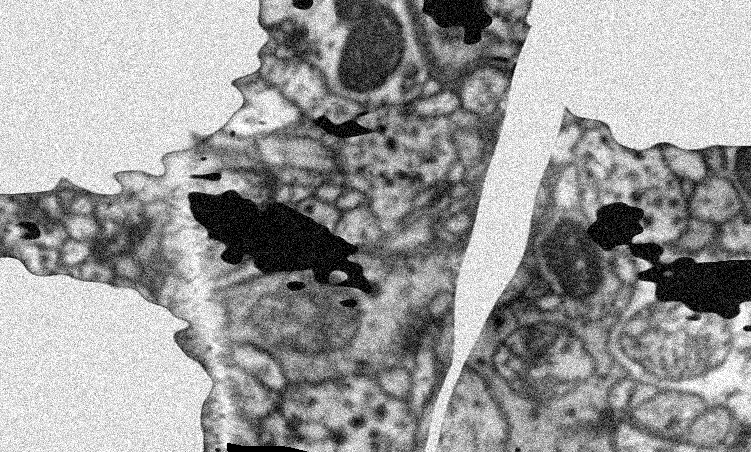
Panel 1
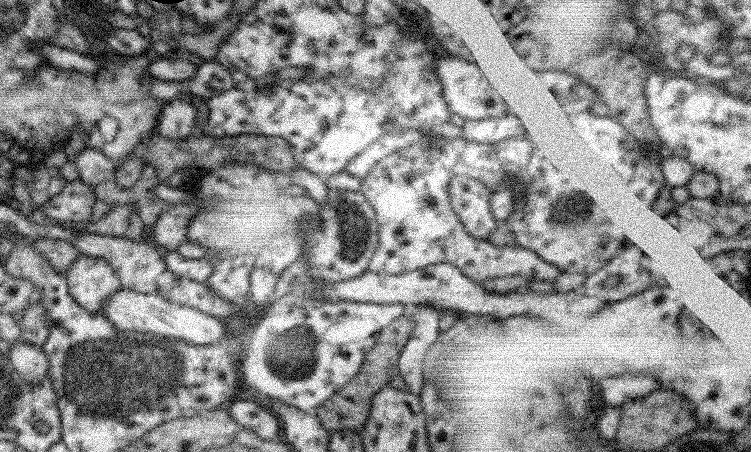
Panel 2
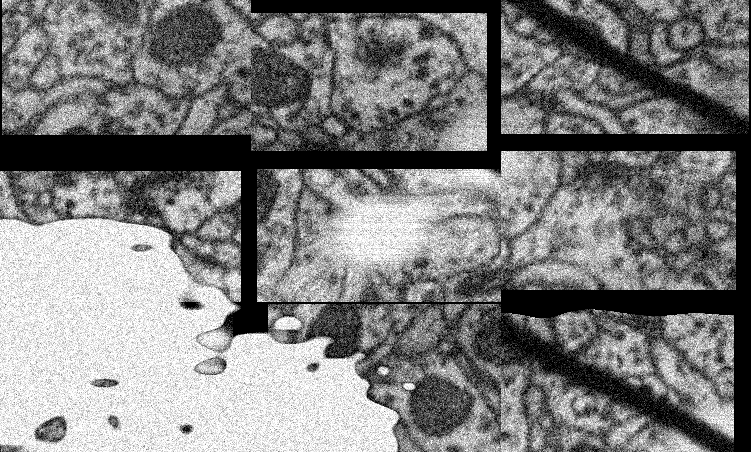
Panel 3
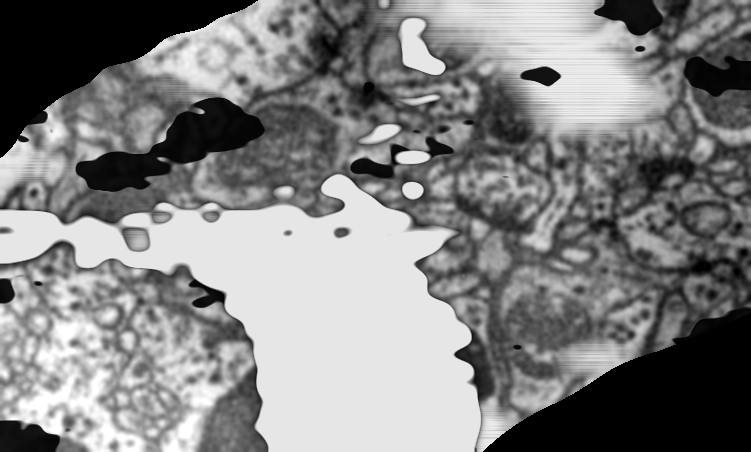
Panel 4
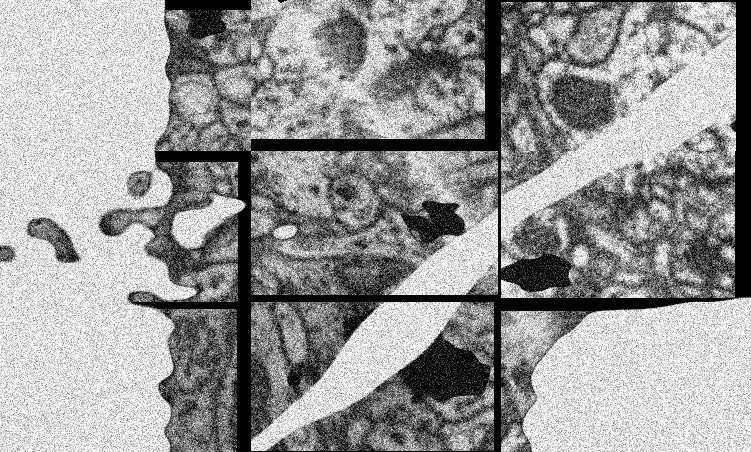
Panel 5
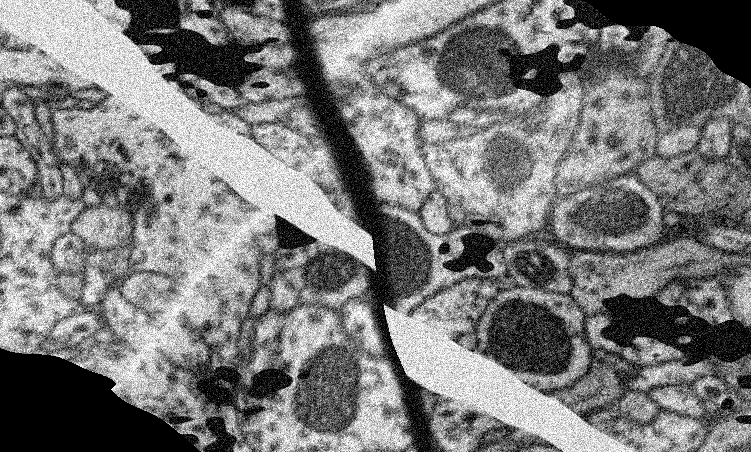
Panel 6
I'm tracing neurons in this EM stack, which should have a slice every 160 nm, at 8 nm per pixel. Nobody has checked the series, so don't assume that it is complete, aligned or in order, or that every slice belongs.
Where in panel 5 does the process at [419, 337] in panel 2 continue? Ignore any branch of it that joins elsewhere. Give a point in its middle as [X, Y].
[293, 332]

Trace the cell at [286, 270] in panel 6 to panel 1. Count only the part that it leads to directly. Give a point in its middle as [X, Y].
[356, 227]

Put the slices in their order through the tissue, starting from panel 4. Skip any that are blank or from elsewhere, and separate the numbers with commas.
4, 1, 5, 2, 3, 6

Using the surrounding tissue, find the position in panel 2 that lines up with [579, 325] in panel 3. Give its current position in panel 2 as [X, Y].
[342, 13]

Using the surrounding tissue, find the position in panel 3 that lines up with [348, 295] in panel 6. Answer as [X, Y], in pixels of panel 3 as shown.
[612, 435]

